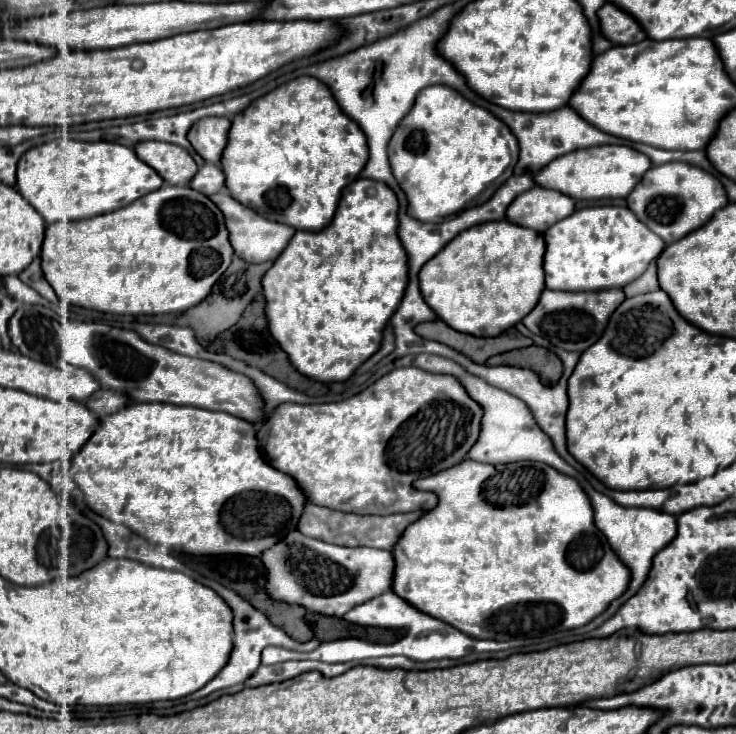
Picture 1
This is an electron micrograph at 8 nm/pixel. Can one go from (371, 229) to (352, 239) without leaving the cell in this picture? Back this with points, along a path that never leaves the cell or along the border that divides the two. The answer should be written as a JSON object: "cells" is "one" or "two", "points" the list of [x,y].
{"cells":"one","points":[[363,238]]}

